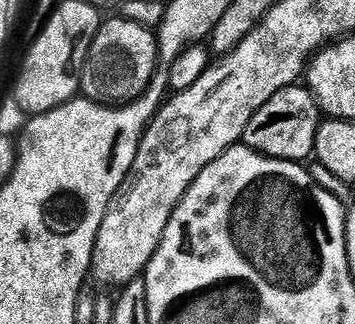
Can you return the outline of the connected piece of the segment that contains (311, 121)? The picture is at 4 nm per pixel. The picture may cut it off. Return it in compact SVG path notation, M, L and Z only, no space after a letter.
M308 88L284 89L279 95L275 95L275 99L271 99L271 103L267 103L267 107L261 109L259 117L261 122L248 134L247 141L264 157L305 163L308 162L308 157L314 156L317 132L321 126L323 114L321 106L317 104L317 98L309 92Z

